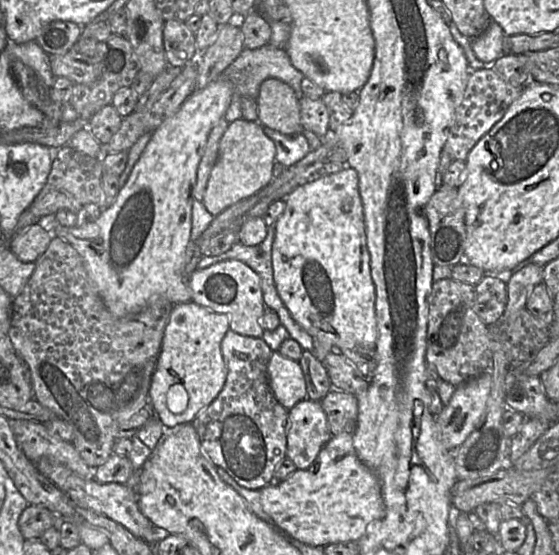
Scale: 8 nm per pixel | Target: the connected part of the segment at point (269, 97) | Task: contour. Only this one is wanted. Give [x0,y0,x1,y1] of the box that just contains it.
[257,78,324,150]

